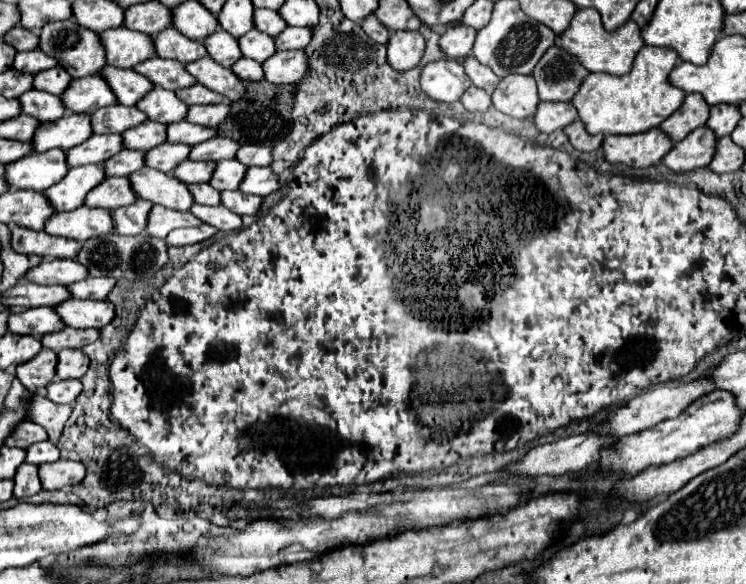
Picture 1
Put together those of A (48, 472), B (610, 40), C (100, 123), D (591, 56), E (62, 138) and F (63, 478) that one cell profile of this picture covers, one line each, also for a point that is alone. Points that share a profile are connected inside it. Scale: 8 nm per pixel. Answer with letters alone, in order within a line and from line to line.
A F
B D
C
E

